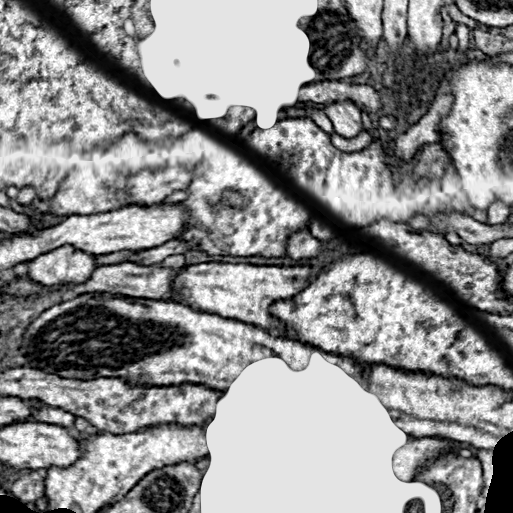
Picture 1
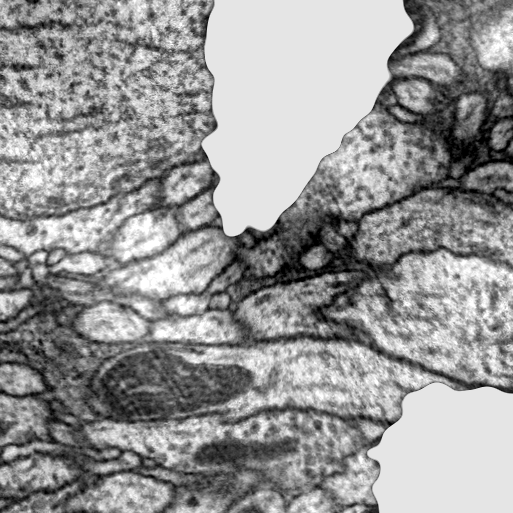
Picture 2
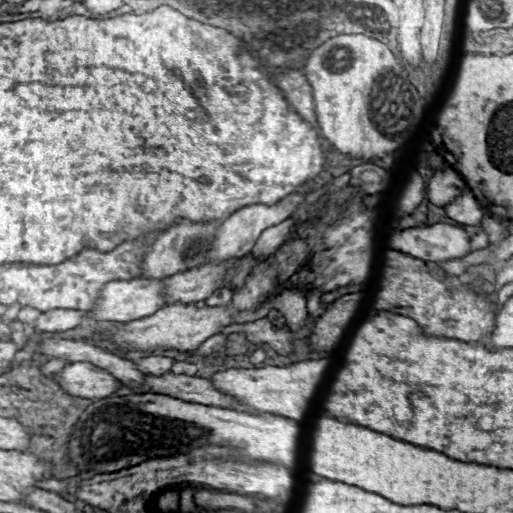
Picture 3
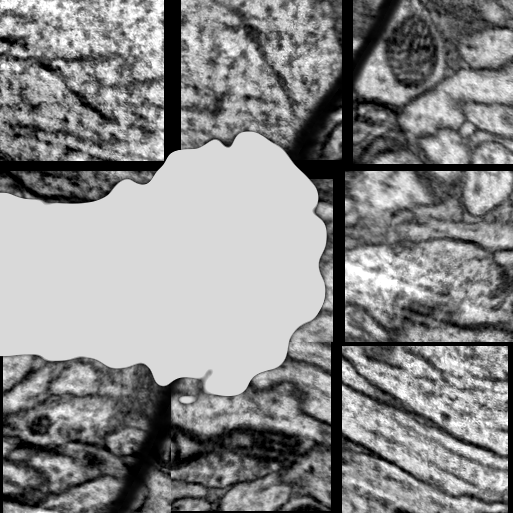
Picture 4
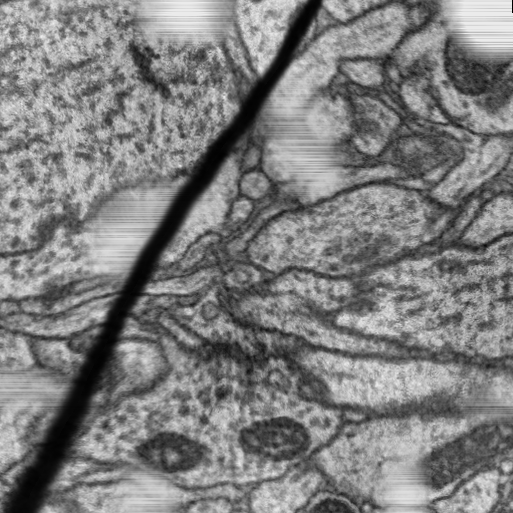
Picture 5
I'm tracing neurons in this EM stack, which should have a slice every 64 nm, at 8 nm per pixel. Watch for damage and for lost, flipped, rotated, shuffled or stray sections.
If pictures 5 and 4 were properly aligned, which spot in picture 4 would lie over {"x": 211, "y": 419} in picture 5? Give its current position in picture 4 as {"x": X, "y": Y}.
{"x": 205, "y": 416}

